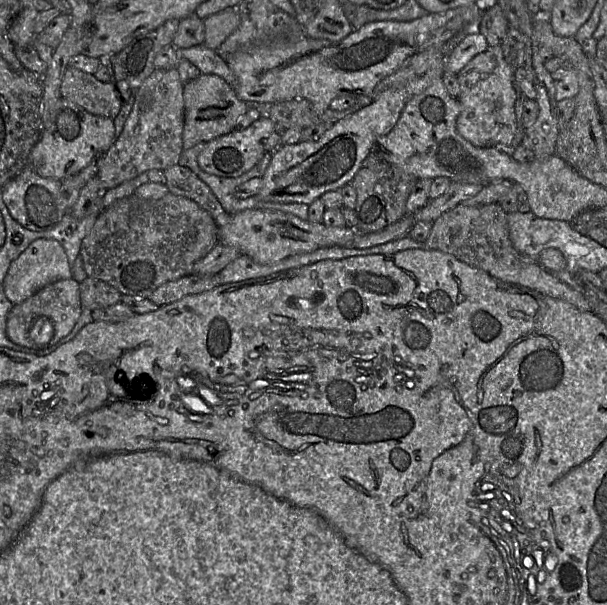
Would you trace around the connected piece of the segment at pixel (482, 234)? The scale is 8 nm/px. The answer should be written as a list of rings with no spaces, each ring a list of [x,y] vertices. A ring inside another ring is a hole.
[[[498,202],[481,206],[458,204],[444,212],[433,221],[425,247],[449,253],[460,261],[482,269],[506,283],[521,285],[564,300],[581,311],[591,311],[584,293],[562,282],[554,273],[542,267],[539,260],[521,254],[514,248],[509,237],[507,213]]]

